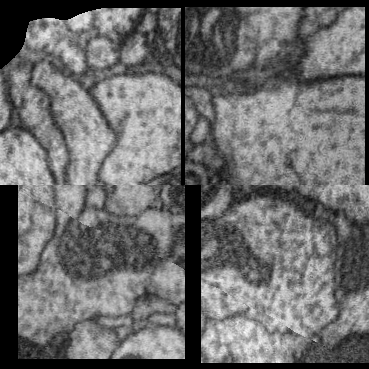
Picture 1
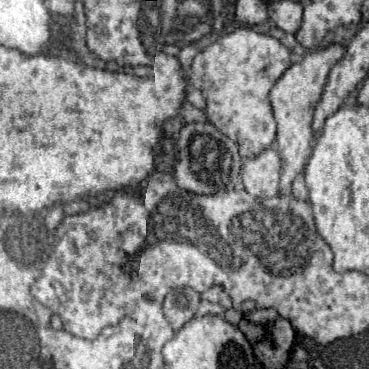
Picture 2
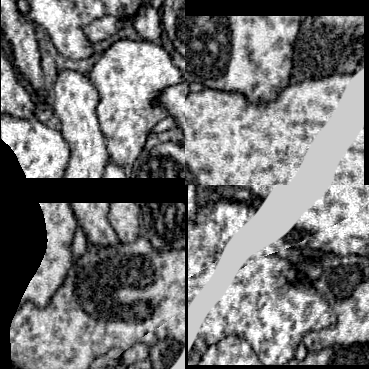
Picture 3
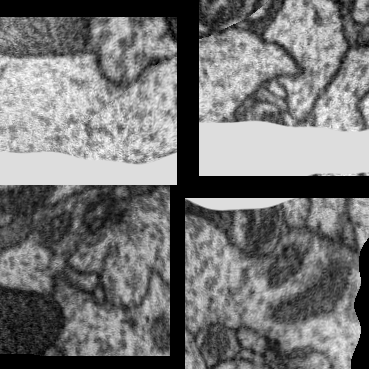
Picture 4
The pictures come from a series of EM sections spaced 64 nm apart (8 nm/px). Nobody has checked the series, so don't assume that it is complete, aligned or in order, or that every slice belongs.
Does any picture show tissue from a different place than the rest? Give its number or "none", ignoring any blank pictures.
none

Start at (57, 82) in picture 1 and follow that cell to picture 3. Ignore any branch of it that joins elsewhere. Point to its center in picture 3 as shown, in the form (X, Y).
(74, 101)

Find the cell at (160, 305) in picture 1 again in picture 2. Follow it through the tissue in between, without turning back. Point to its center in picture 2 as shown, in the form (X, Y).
(215, 294)

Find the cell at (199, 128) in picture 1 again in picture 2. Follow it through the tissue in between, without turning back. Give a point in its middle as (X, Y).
(195, 98)

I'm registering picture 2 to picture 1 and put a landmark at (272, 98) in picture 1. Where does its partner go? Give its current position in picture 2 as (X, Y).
(108, 85)

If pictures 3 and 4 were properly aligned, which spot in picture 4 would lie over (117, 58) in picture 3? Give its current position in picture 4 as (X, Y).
(326, 17)

